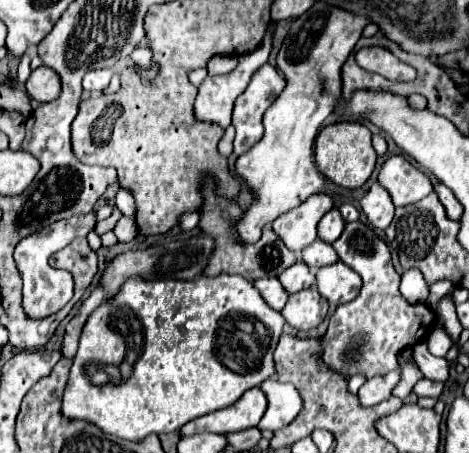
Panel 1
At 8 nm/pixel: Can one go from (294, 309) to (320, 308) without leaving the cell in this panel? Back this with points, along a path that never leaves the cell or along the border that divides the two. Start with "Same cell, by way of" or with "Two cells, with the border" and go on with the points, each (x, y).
Same cell, by way of (307, 304)

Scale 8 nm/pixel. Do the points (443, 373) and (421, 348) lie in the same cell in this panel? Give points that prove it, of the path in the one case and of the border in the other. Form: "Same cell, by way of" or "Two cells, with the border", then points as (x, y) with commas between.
Same cell, by way of (419, 358)

